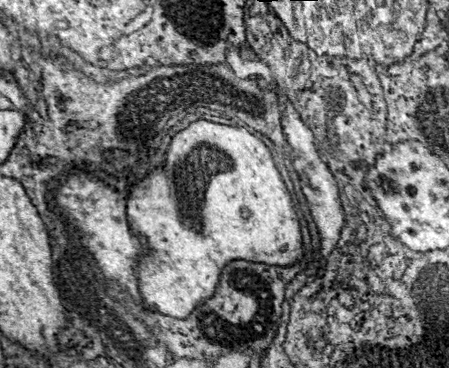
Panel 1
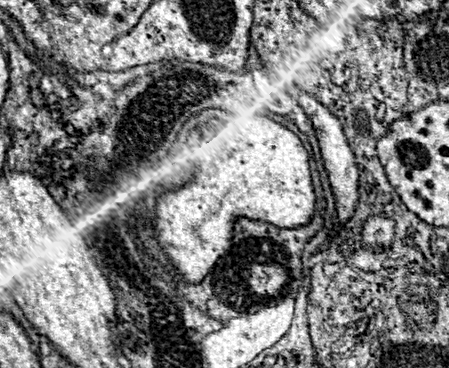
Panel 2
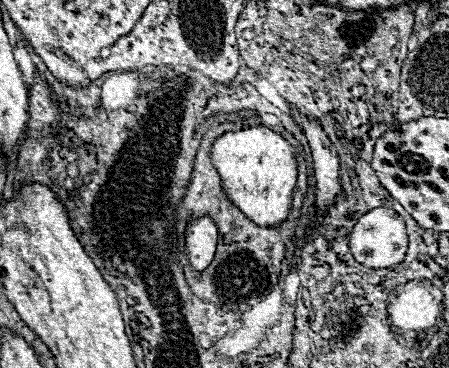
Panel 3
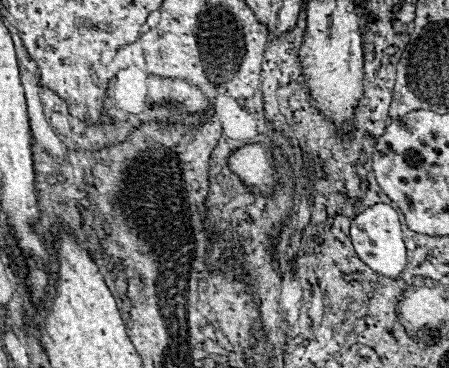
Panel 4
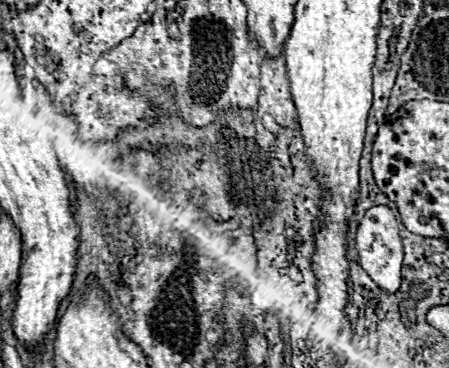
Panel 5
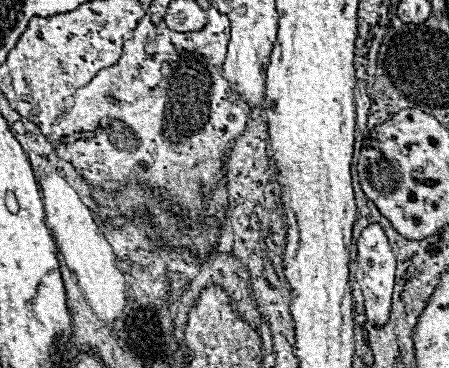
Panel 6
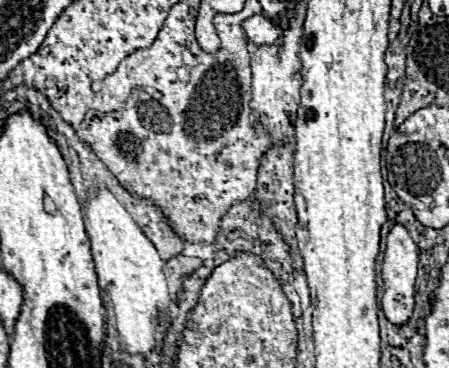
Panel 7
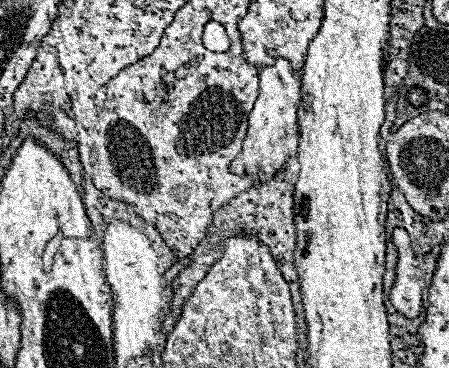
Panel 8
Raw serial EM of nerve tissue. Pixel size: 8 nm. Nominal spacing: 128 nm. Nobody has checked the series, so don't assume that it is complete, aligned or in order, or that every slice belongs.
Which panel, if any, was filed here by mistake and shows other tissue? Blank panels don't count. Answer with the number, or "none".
none

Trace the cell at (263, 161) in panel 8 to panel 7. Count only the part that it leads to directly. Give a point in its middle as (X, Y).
(277, 71)

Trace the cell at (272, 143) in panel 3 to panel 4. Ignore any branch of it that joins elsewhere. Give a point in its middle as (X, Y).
(252, 163)

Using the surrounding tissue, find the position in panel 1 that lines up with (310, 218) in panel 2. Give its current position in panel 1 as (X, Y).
(286, 245)

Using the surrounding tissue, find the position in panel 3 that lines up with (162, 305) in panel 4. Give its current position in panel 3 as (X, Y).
(164, 303)

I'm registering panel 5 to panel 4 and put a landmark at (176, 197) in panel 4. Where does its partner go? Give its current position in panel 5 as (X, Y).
(166, 191)

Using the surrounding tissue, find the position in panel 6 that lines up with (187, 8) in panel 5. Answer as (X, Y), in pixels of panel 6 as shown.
(164, 32)

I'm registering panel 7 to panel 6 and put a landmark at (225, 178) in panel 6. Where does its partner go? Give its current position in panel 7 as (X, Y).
(249, 164)

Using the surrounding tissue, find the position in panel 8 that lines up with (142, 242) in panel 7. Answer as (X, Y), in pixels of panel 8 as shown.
(143, 246)

